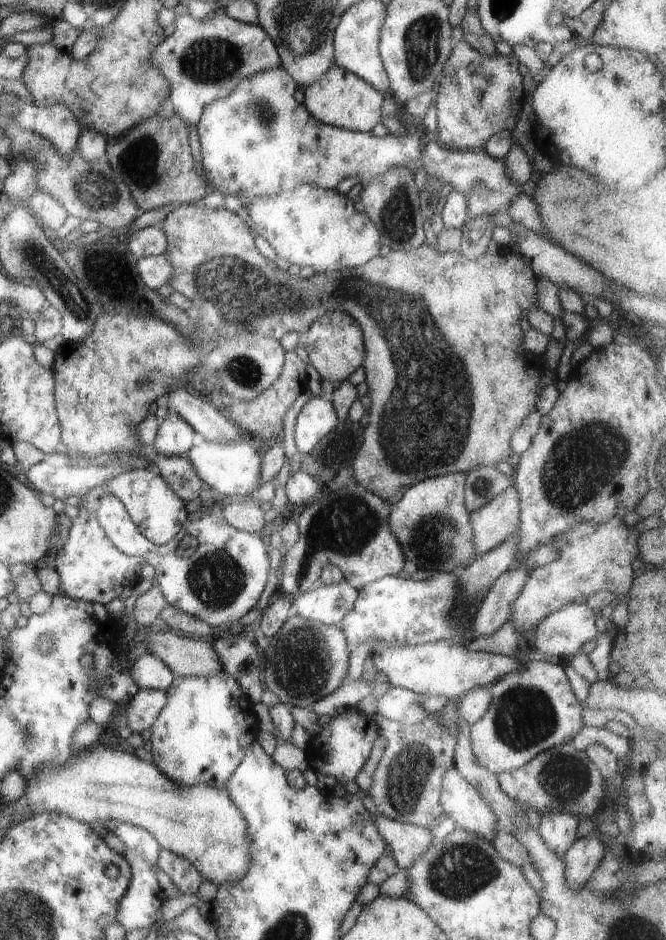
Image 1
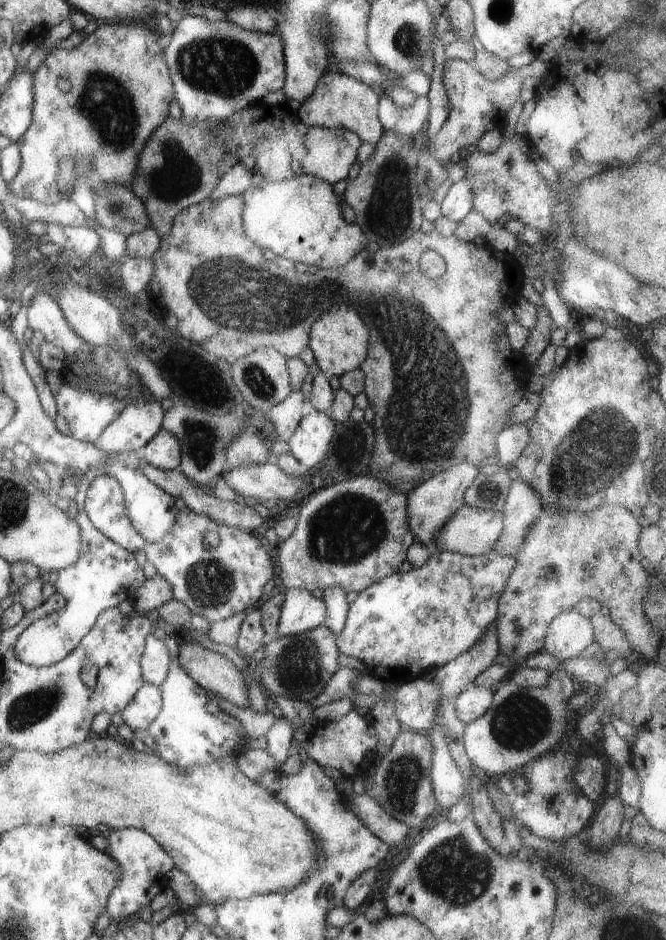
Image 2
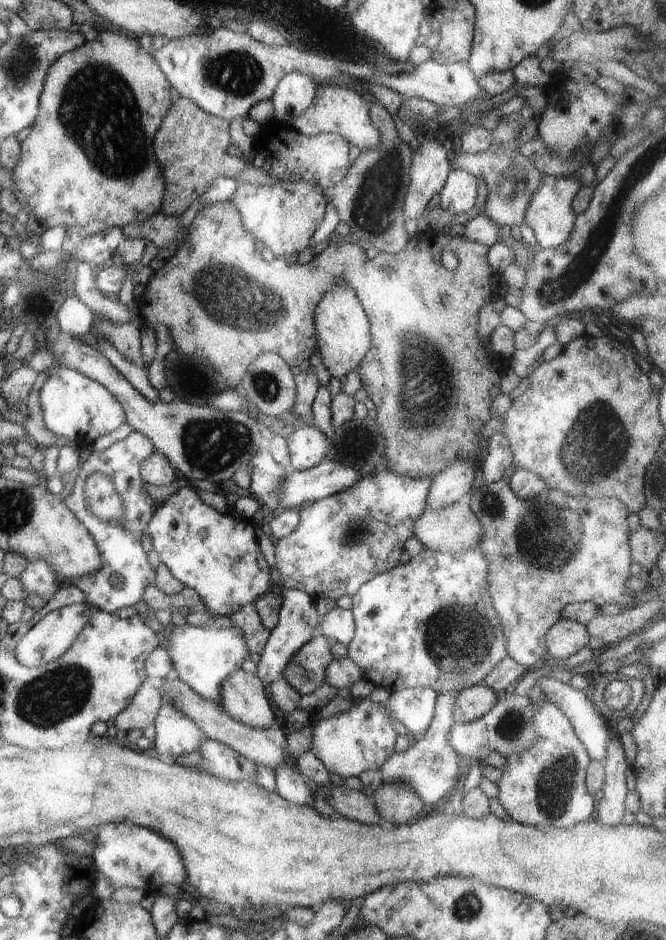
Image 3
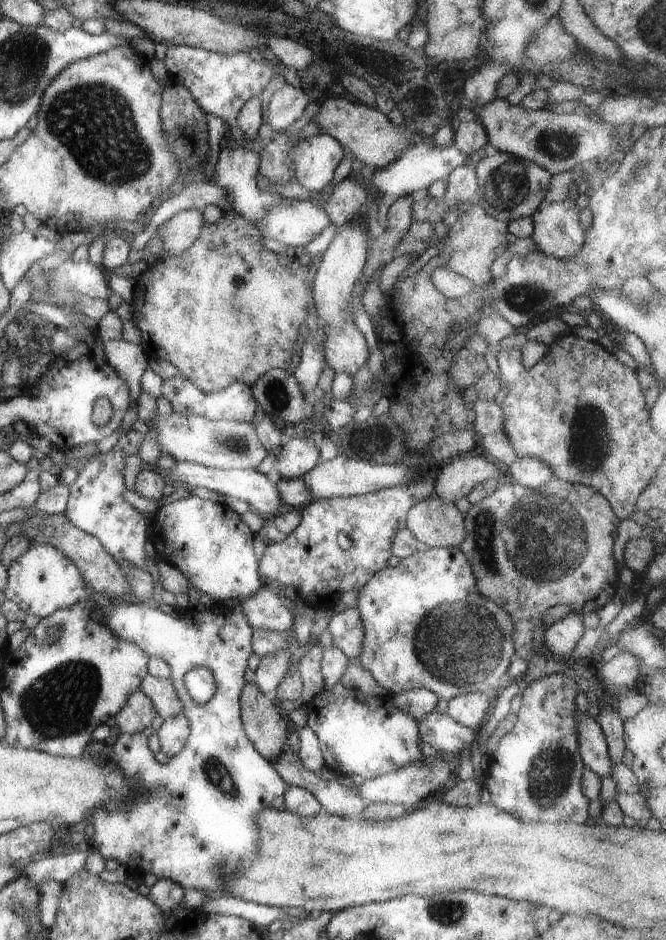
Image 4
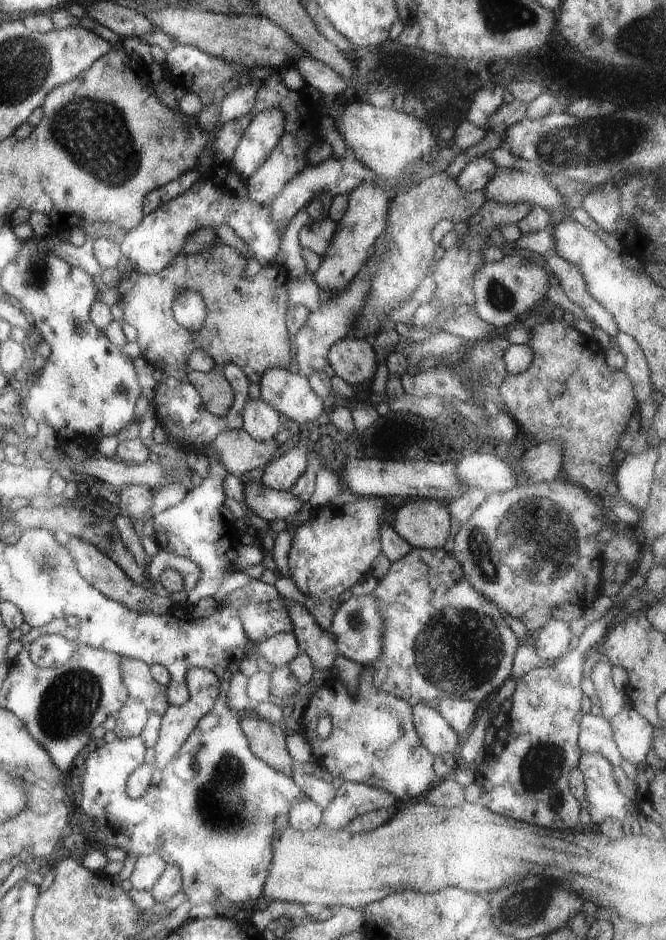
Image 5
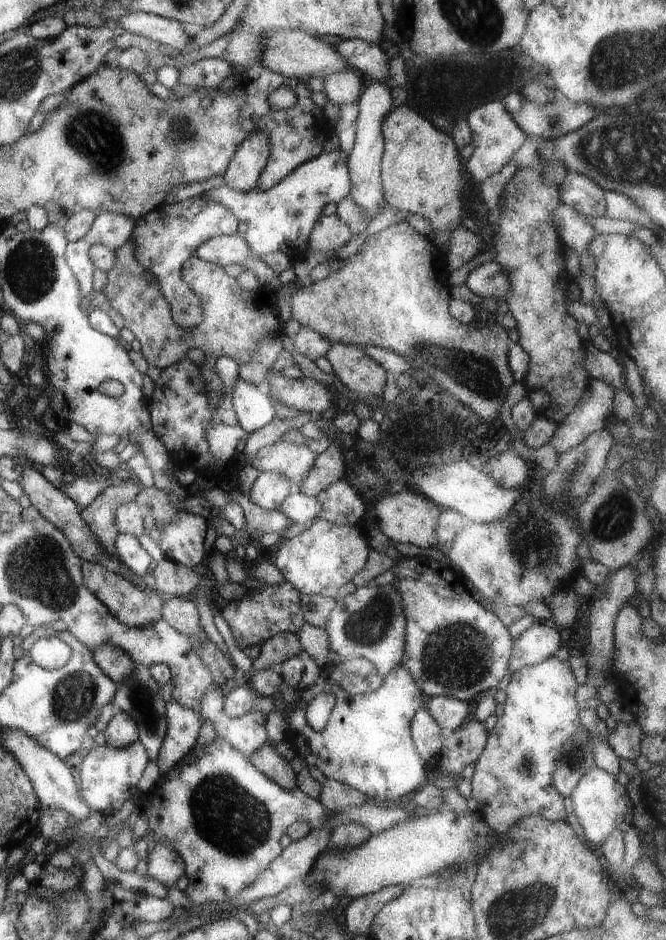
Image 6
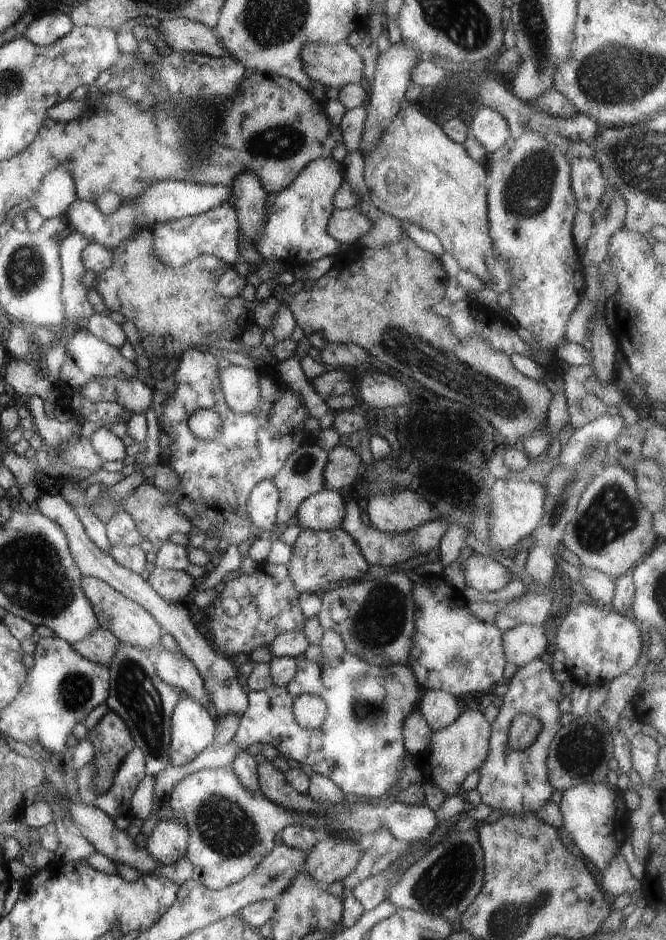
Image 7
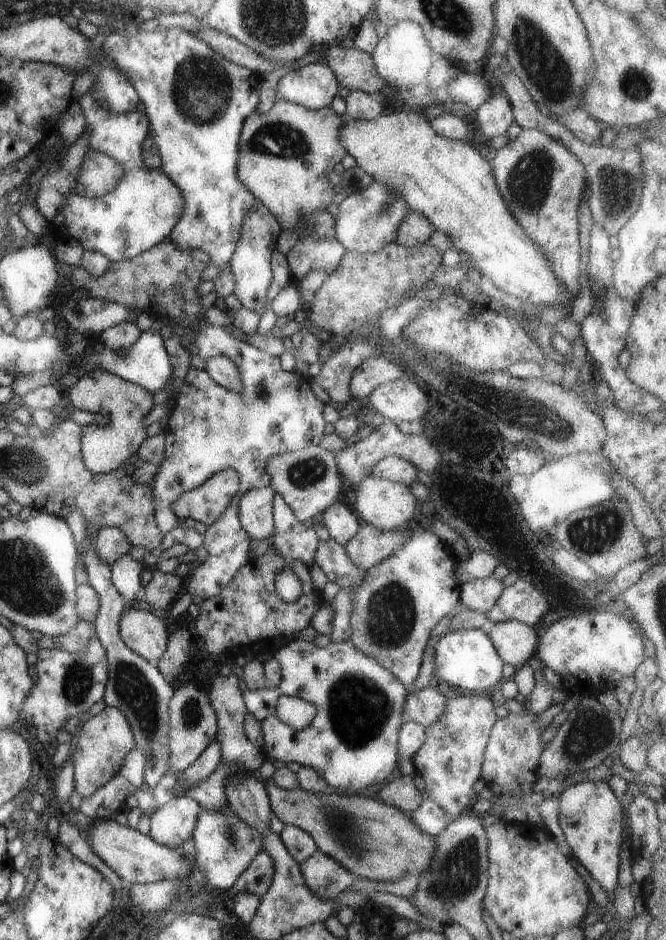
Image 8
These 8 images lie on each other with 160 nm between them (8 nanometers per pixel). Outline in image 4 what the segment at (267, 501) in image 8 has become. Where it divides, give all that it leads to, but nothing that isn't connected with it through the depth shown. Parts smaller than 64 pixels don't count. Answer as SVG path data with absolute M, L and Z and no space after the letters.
M287 438L283 440L283 448L280 448L275 456L273 470L281 474L281 478L299 478L309 468L317 464L319 452L313 445L313 441L307 438Z

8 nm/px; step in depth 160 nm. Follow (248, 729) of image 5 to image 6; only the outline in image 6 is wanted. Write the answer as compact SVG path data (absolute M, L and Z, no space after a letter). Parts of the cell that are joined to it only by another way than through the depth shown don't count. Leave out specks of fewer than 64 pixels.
M261 744L257 750L251 752L251 764L269 776L273 782L277 782L283 788L293 788L295 786L295 774L285 758L281 758L271 744Z

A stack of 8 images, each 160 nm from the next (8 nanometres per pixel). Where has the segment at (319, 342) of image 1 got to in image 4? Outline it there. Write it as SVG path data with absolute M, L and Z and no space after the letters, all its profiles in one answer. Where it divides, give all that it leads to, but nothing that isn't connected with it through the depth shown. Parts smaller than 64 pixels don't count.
M337 228L333 239L321 256L317 274L313 277L311 286L312 306L317 312L317 321L322 325L322 348L325 364L335 373L353 373L365 362L367 348L361 332L355 327L353 320L346 315L346 305L349 304L355 280L359 278L361 266L368 255L365 250L365 234L355 228Z

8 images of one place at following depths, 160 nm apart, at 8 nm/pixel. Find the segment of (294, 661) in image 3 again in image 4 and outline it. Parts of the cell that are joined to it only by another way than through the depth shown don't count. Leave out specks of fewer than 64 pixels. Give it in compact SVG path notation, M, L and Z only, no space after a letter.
M318 642L311 646L311 649L307 650L296 664L296 669L302 682L299 702L303 704L313 700L313 697L317 696L319 690L321 690L321 684L323 684L320 671L321 657L322 648Z

